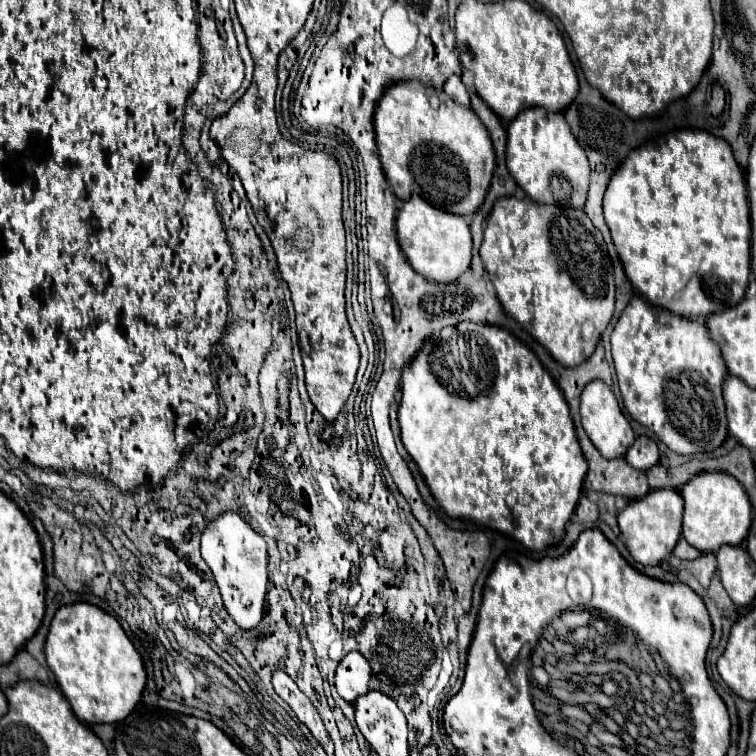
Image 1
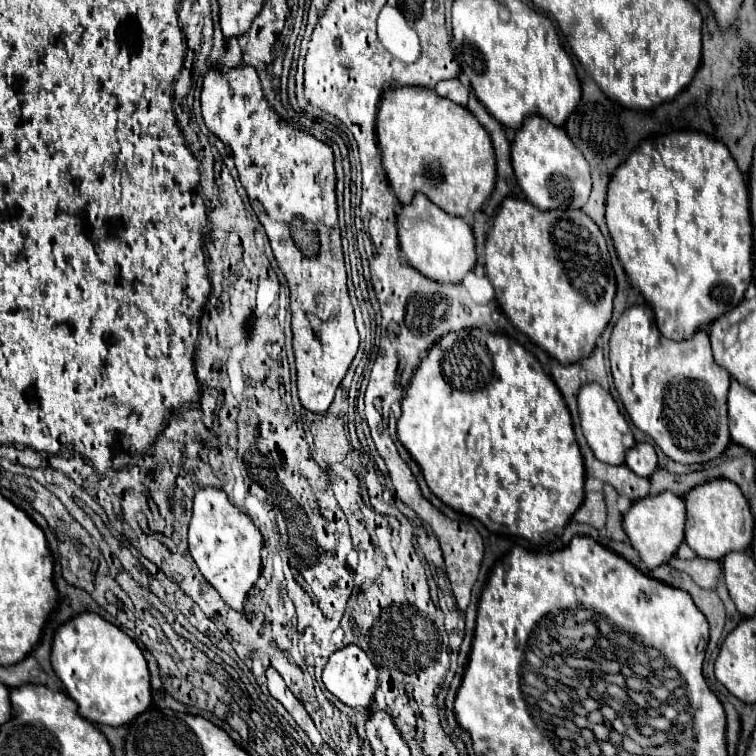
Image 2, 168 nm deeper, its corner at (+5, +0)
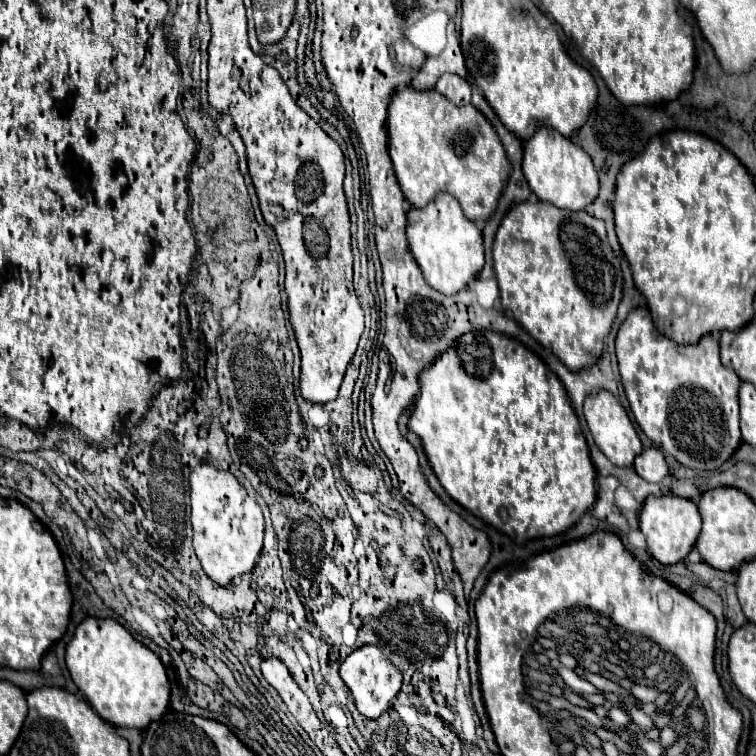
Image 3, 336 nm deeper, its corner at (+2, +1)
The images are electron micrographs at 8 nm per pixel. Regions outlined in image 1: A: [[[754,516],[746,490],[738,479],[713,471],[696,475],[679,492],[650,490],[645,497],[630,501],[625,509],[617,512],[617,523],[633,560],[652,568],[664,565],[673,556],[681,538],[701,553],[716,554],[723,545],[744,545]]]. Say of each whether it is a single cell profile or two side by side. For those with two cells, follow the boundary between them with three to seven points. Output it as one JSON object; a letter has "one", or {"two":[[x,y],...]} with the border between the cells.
{"A":{"two":[[679,491],[683,502],[682,537]]}}

